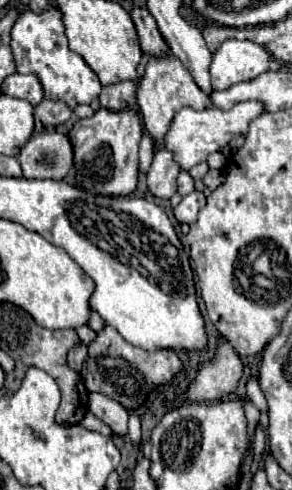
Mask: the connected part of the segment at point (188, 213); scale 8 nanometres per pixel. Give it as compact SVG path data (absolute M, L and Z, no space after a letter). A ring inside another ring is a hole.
M193 191L193 193L185 195L183 201L173 209L175 219L179 223L191 225L197 221L197 213L199 213L199 209L203 209L203 205L205 205L205 195L201 191Z

